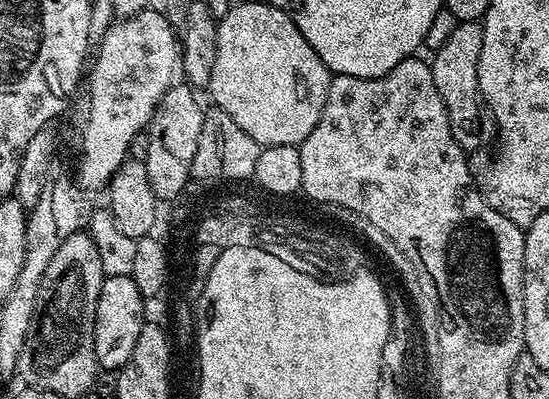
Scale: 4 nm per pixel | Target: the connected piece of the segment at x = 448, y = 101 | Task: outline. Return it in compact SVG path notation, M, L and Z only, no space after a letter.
M456 22L453 33L449 33L449 41L445 41L445 45L438 47L430 60L433 85L437 85L437 93L441 93L441 101L447 110L451 132L457 145L464 153L481 150L490 141L491 135L493 136L492 128L490 126L483 127L482 121L479 120L481 96L479 94L477 65L481 57L482 40L482 22Z

